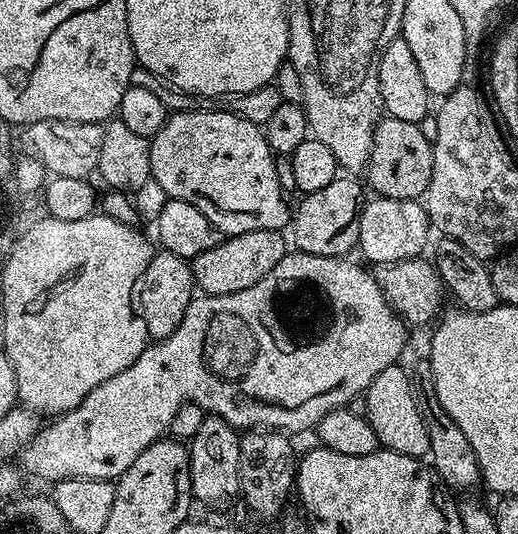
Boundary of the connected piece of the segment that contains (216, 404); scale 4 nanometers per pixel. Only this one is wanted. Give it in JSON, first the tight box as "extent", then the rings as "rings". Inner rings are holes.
{"extent":[16,251,408,483],"rings":[[[288,251],[276,263],[278,273],[290,273],[290,277],[314,277],[314,281],[318,281],[318,285],[322,285],[322,289],[326,289],[326,293],[330,293],[330,301],[334,301],[334,313],[338,313],[338,321],[334,321],[334,329],[330,329],[330,337],[326,337],[326,341],[322,341],[322,345],[310,345],[310,349],[298,349],[298,353],[290,353],[290,357],[278,357],[278,361],[270,361],[270,365],[266,365],[266,361],[262,361],[262,337],[266,337],[266,333],[262,333],[262,321],[258,321],[258,305],[262,305],[262,313],[266,313],[266,297],[270,297],[270,289],[274,289],[274,281],[278,281],[278,277],[274,277],[274,273],[270,271],[268,271],[270,277],[264,275],[266,281],[260,279],[262,285],[258,283],[258,289],[248,287],[250,293],[242,292],[242,297],[234,297],[232,294],[195,296],[194,300],[188,303],[188,311],[184,311],[184,319],[180,319],[180,327],[176,327],[176,331],[172,331],[172,335],[168,335],[163,341],[154,341],[147,344],[146,350],[135,359],[132,367],[124,367],[124,371],[120,371],[120,375],[112,375],[112,379],[100,383],[100,387],[96,387],[91,391],[76,408],[55,416],[51,420],[54,422],[47,429],[46,426],[41,428],[32,440],[27,441],[22,446],[16,457],[17,464],[25,472],[27,469],[32,476],[39,477],[40,480],[47,481],[47,483],[76,477],[117,482],[118,477],[124,475],[124,471],[128,471],[128,467],[132,467],[132,463],[136,463],[136,455],[140,455],[140,451],[147,449],[153,441],[159,440],[169,430],[172,419],[176,419],[176,411],[187,404],[185,401],[195,401],[200,408],[206,409],[202,411],[224,419],[239,431],[273,430],[281,431],[287,435],[295,435],[294,433],[302,433],[305,429],[313,430],[320,419],[324,419],[324,415],[328,415],[333,409],[345,407],[353,397],[363,396],[368,386],[372,383],[372,379],[376,379],[376,375],[380,375],[380,371],[384,371],[384,367],[395,364],[399,360],[398,356],[401,355],[402,348],[406,345],[408,326],[386,301],[381,287],[378,286],[377,276],[371,270],[369,273],[368,270],[361,269],[356,262],[350,260],[354,259],[308,255],[307,253]],[[250,301],[254,301],[254,309],[242,309],[242,305],[250,305]]]}

